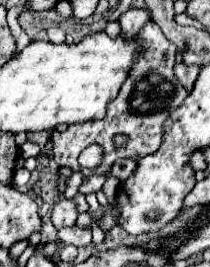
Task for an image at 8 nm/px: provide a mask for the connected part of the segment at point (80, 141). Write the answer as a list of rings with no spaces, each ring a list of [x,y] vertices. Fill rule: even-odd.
[[[148,21],[140,33],[136,35],[138,47],[140,47],[140,57],[132,65],[128,79],[124,81],[118,97],[110,101],[106,107],[106,117],[100,121],[84,121],[78,125],[68,125],[64,133],[54,131],[52,133],[52,159],[60,167],[70,167],[72,171],[80,171],[86,177],[88,175],[104,175],[108,167],[112,167],[114,161],[122,157],[130,159],[140,159],[150,153],[154,153],[160,147],[162,141],[162,123],[168,119],[168,115],[188,97],[188,91],[182,87],[182,83],[174,75],[174,57],[176,57],[176,47],[164,37],[160,27],[154,21]],[[116,135],[126,135],[128,141],[124,145],[114,145]],[[88,145],[100,145],[104,155],[98,167],[94,169],[84,169],[78,165],[78,155],[82,149]]]

